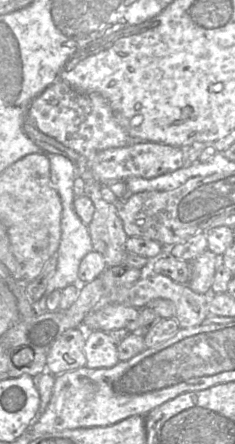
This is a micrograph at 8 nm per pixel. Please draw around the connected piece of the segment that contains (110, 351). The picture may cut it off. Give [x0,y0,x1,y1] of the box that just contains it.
[84,331,119,368]

